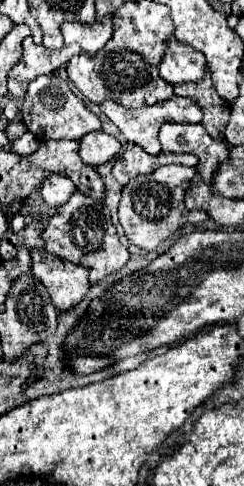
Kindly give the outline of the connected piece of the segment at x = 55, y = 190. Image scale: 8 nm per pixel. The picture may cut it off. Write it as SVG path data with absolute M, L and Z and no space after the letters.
M52 173L50 177L46 177L46 181L42 181L40 185L40 193L46 201L46 205L50 207L60 207L70 199L70 193L74 193L76 187L68 177L60 177L58 173Z

